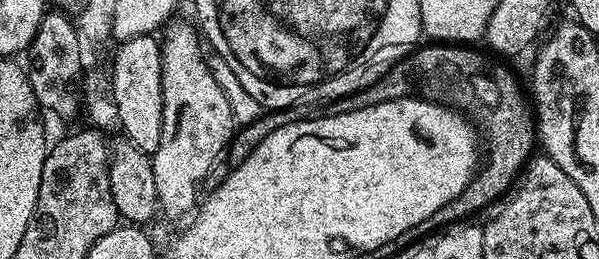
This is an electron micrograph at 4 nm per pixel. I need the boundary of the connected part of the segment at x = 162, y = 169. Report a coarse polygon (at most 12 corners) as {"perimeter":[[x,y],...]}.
{"perimeter":[[186,22],[162,29],[159,212],[187,218],[238,124]]}

